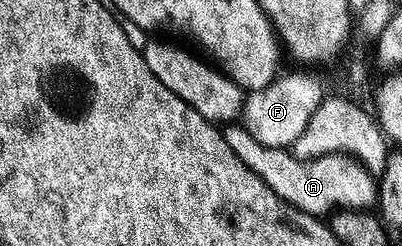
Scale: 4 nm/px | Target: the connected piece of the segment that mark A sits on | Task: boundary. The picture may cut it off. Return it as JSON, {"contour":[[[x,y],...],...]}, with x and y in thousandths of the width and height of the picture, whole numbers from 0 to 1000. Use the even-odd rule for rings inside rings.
{"contour":[[[565,508],[555,541],[582,626],[652,724],[682,789],[756,866],[806,886],[848,854],[918,858],[938,833],[940,756],[928,711],[873,638],[833,626],[776,654],[741,654],[724,614],[652,593],[604,508]]]}

